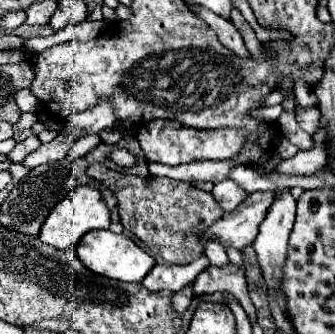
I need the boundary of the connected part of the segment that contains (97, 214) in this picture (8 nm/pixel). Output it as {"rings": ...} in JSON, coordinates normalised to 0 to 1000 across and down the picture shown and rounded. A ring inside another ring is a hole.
{"rings":[[[236,557],[188,605],[176,605],[152,629],[152,641],[140,647],[140,659],[122,677],[116,719],[128,731],[146,731],[146,737],[170,743],[170,749],[206,749],[206,743],[224,743],[230,725],[248,713],[248,701],[260,701],[266,689],[325,683],[325,671],[331,671],[325,665],[325,623],[307,605],[301,575],[278,557]]]}

